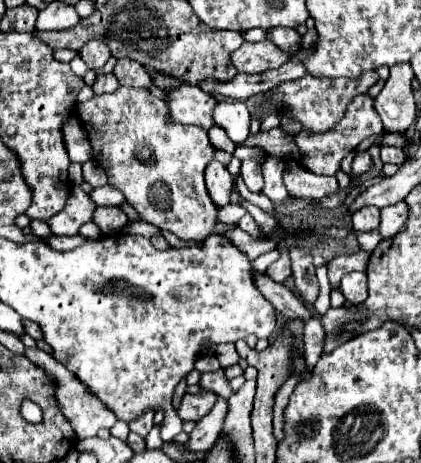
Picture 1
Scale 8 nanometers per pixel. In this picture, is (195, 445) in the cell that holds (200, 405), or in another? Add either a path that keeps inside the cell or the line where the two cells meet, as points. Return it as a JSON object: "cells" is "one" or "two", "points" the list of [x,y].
{"cells":"two","points":[[196,422],[198,422],[200,419],[203,419],[204,415],[207,415],[211,411],[213,404],[216,404],[216,401],[218,400],[218,396]]}

